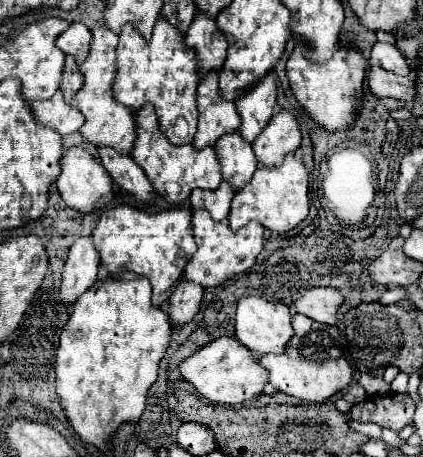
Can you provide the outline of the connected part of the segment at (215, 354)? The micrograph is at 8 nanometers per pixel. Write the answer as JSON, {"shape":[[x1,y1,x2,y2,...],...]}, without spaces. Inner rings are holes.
{"shape":[[221,336,199,348,191,358,183,360,179,370,181,376,199,390,201,396,225,406,241,406,257,400,263,394,269,378,269,372,259,364,259,358,253,356,239,340,227,336]]}

